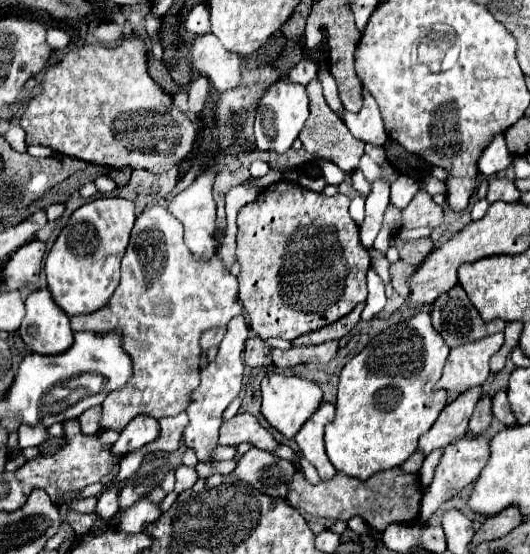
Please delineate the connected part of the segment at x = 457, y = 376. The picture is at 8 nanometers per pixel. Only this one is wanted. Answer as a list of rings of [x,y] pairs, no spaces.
[[[494,333],[484,339],[454,347],[448,355],[444,375],[438,381],[440,389],[462,393],[470,387],[484,385],[490,375],[488,359],[502,347],[504,333]]]

